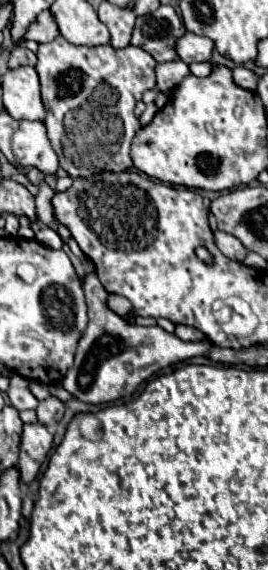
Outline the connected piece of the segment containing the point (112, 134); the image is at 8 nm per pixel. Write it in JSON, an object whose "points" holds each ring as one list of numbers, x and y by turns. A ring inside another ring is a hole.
{"points":[[57,37,51,43,39,45,35,71,41,81,41,97,47,109,43,123,47,127,47,137,55,153,59,155,59,165,71,177,91,177,101,171,127,171,133,167,129,147,135,133,141,129,141,123,133,115,133,109,135,103,141,101,141,95,147,89,155,87,155,65,155,59,147,51,141,51,133,45,127,45,125,49,115,49,111,45,81,47,69,43,65,37]]}

